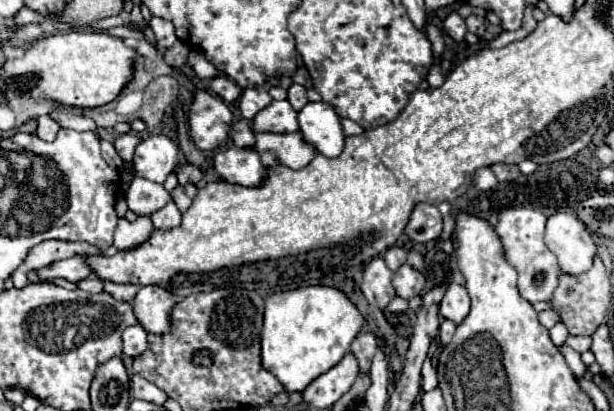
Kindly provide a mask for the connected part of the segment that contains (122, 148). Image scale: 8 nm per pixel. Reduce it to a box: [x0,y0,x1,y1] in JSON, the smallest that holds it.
[115,133,141,165]

